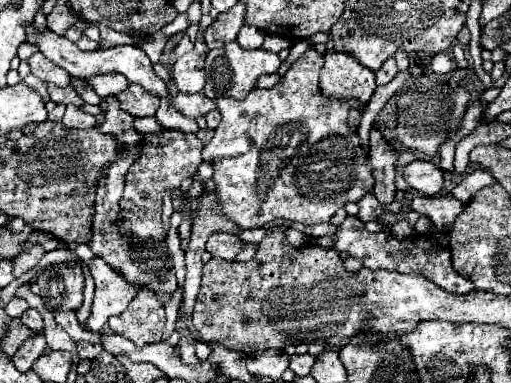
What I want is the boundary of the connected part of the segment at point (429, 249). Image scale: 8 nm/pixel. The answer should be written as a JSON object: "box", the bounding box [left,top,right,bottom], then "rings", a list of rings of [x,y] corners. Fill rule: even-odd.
{"box":[316,217,474,293],"rings":[[[346,217],[344,223],[336,229],[334,235],[330,237],[318,237],[316,245],[324,249],[336,249],[336,251],[346,251],[352,257],[360,259],[364,267],[368,269],[386,269],[386,271],[398,271],[398,273],[420,273],[428,281],[434,281],[438,287],[444,291],[452,293],[470,293],[474,289],[474,283],[462,275],[458,275],[452,267],[450,261],[450,247],[440,245],[436,235],[412,235],[404,241],[398,241],[392,233],[380,231],[380,233],[370,233],[366,227],[358,221],[358,217]]]}

